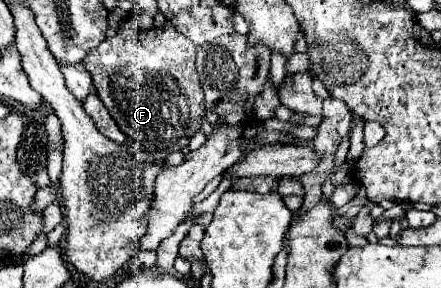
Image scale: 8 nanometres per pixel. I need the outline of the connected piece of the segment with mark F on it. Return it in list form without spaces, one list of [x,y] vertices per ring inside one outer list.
[[[128,17],[126,25],[110,39],[102,41],[92,53],[86,55],[84,65],[92,73],[94,87],[102,103],[106,105],[112,119],[118,123],[120,131],[132,139],[142,153],[152,161],[162,161],[174,151],[186,147],[192,135],[200,129],[200,123],[206,115],[204,111],[204,91],[200,87],[200,77],[194,67],[196,47],[184,39],[172,25],[164,29],[140,29],[136,27],[136,17]]]

